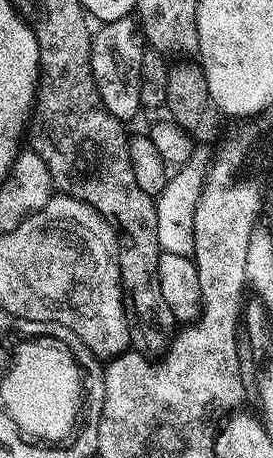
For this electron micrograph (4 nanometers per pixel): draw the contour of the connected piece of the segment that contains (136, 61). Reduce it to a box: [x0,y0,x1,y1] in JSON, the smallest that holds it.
[90,16,144,123]

